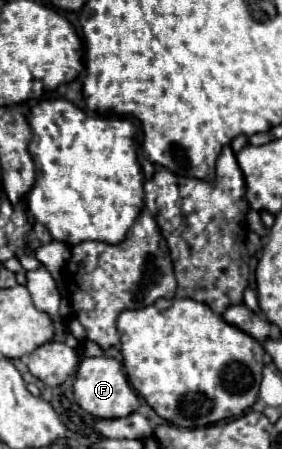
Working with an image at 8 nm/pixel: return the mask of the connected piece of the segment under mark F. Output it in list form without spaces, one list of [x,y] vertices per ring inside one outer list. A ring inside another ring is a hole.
[[[85,357],[77,369],[77,381],[73,385],[73,401],[81,411],[99,419],[119,419],[139,409],[139,395],[131,389],[123,375],[123,365],[113,357]]]

